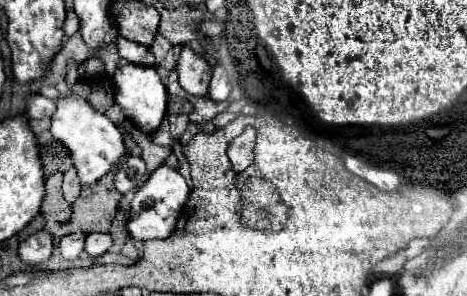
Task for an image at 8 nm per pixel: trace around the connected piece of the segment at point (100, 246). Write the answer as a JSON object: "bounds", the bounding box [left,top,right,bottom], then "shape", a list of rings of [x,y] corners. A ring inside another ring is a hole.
{"bounds":[85,233,111,257],"shape":[[[91,233],[87,235],[85,241],[85,251],[89,257],[99,257],[103,253],[107,253],[111,247],[111,235],[107,233]]]}

